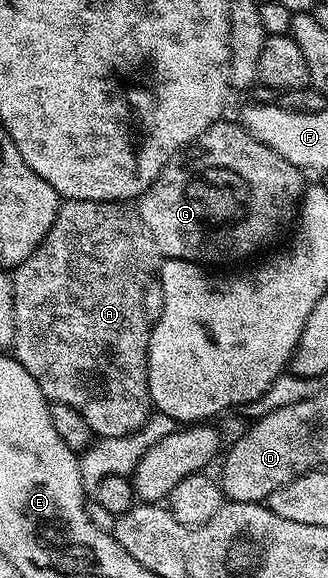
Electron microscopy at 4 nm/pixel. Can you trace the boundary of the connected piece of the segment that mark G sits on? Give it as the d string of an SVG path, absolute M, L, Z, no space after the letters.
M217 122L212 124L197 140L193 140L187 148L177 152L169 160L167 166L161 170L153 184L138 198L140 217L146 226L146 230L150 230L150 234L154 238L154 246L158 246L161 257L169 260L192 260L196 264L203 264L205 266L220 266L223 260L244 260L247 256L254 255L259 248L264 248L267 244L274 243L283 234L284 227L288 223L289 227L297 215L306 187L306 179L304 180L305 173L290 162L286 162L286 158L282 158L282 154L270 150L270 146L266 146L262 142L255 140L239 123L224 123Z

